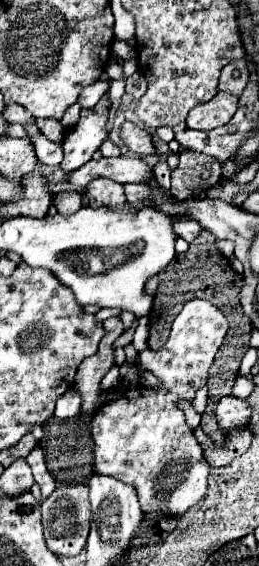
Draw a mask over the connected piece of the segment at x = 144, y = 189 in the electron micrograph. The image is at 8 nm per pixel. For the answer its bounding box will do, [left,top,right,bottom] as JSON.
[124,185,154,205]

